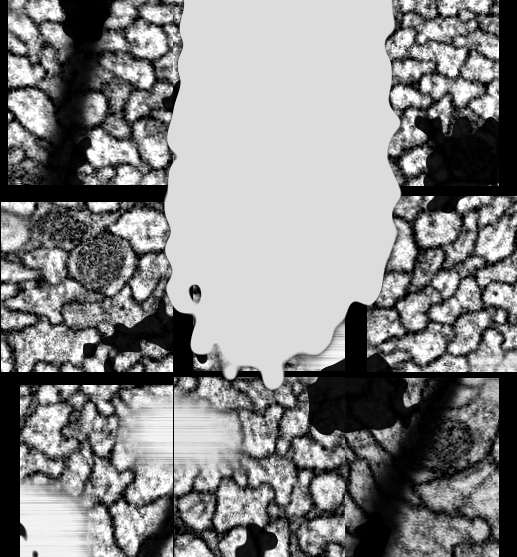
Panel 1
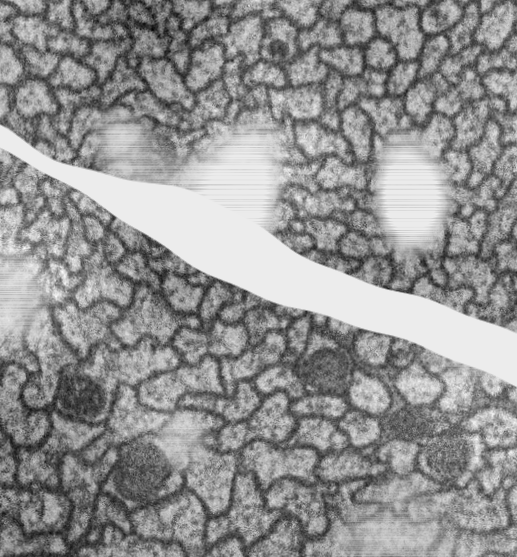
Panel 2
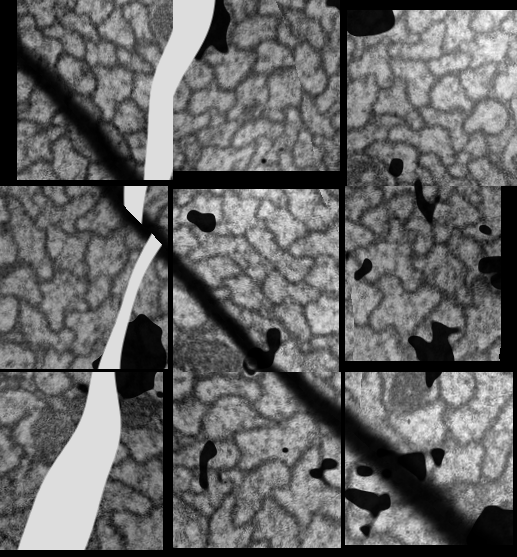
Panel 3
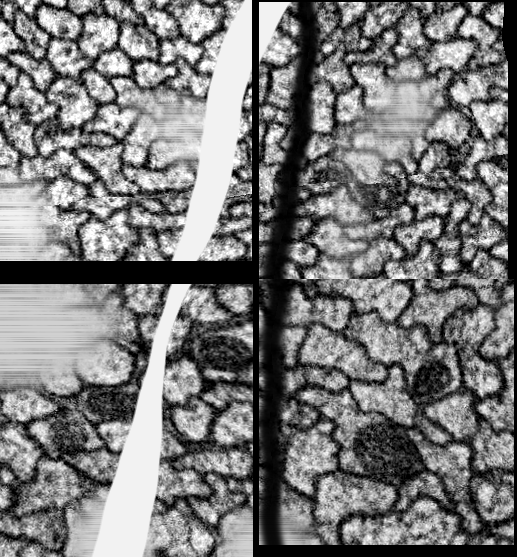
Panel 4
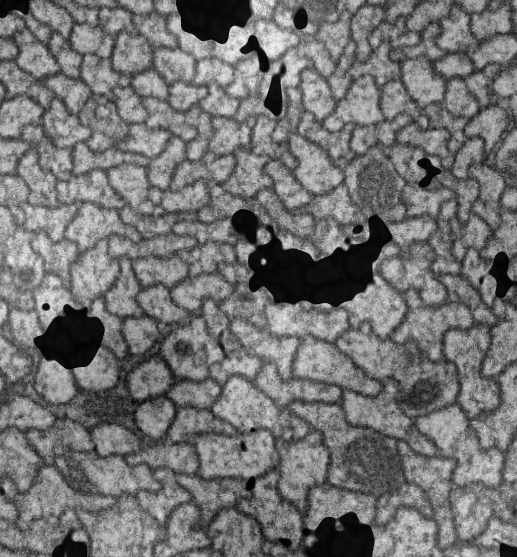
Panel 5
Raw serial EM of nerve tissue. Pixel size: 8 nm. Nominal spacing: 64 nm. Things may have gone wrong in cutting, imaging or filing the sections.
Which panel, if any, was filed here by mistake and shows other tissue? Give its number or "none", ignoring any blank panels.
none

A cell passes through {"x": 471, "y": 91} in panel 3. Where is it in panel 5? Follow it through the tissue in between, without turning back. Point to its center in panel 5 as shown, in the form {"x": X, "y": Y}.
{"x": 479, "y": 84}

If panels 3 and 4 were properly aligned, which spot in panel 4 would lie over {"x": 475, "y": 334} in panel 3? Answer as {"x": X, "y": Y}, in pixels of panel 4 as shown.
{"x": 507, "y": 328}

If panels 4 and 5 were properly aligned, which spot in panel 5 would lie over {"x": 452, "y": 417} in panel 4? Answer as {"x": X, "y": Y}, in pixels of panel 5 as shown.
{"x": 441, "y": 429}

